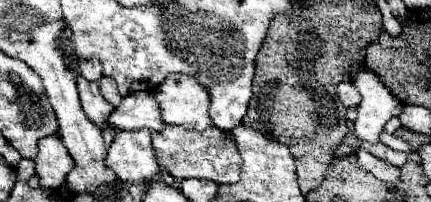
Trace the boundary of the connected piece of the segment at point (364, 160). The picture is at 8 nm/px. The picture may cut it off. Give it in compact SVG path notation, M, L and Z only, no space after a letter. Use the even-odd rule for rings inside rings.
M363 148L357 150L357 158L359 158L359 166L365 168L367 172L371 172L375 178L379 178L383 182L389 182L389 184L399 182L400 168L395 168L393 164L389 164L381 158L375 158L373 154L365 152Z

